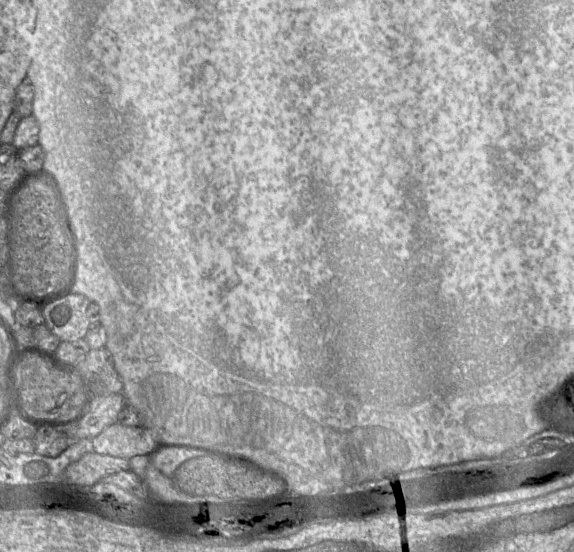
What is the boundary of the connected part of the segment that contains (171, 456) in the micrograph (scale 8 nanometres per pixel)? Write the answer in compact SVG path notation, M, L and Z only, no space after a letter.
M158 446L150 456L153 464L165 476L172 478L176 470L194 456L200 456L208 450L194 447Z

